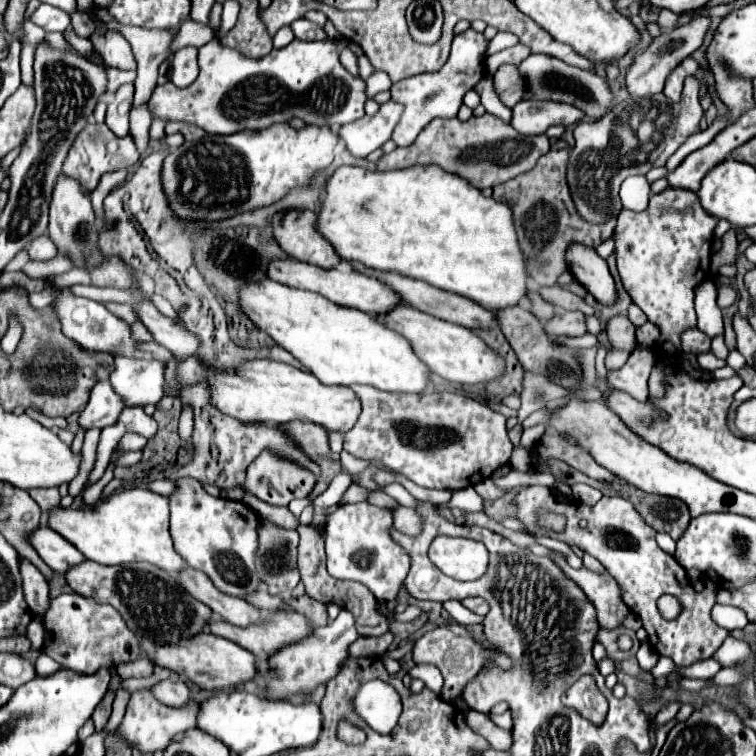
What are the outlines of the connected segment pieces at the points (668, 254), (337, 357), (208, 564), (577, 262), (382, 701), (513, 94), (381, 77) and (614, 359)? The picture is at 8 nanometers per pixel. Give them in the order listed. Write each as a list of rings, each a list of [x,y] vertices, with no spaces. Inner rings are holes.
[[[668,188],[662,194],[654,194],[644,212],[622,210],[616,224],[616,262],[618,272],[622,276],[622,284],[626,292],[632,296],[632,302],[640,306],[640,310],[648,316],[652,324],[660,328],[658,344],[664,352],[678,354],[680,352],[680,334],[688,328],[696,326],[694,312],[694,290],[696,286],[708,278],[710,274],[710,256],[712,256],[712,230],[718,220],[706,212],[698,204],[696,192],[686,192],[682,188]]]
[[[274,280],[244,284],[238,290],[240,308],[256,328],[288,350],[322,384],[370,384],[386,392],[418,394],[426,388],[430,370],[414,356],[410,344],[378,324],[368,312],[338,306],[320,294],[290,288]]]
[[[178,478],[174,480],[174,484],[176,490],[168,496],[168,500],[170,534],[176,552],[190,568],[204,572],[224,594],[244,598],[246,594],[258,590],[260,580],[254,572],[254,550],[258,546],[258,516],[254,514],[254,510],[242,502],[210,496],[202,488],[202,482],[198,482],[196,478]]]
[[[570,244],[566,250],[568,268],[574,278],[602,304],[612,306],[616,300],[614,278],[608,272],[608,264],[604,258],[596,254],[594,248],[586,244]]]
[[[382,680],[366,682],[358,690],[354,706],[356,712],[368,722],[368,726],[380,734],[392,732],[402,712],[400,694]]]
[[[502,64],[494,74],[494,88],[506,106],[514,106],[526,96],[526,80],[512,64]]]
[[[376,70],[365,82],[366,95],[370,99],[374,97],[374,94],[378,94],[378,92],[382,92],[382,90],[390,90],[390,86],[392,86],[390,76],[386,76],[382,70]]]
[[[614,316],[606,324],[606,334],[610,340],[610,352],[606,356],[606,368],[618,370],[626,364],[636,342],[636,326],[626,316]]]

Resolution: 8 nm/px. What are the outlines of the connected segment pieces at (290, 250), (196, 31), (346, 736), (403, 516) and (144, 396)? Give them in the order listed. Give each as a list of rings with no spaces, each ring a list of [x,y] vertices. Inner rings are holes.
[[[288,210],[280,222],[274,224],[274,240],[280,248],[300,262],[308,262],[320,268],[332,268],[340,264],[340,256],[334,248],[320,238],[316,230],[316,214],[312,210]]]
[[[186,20],[182,24],[182,28],[178,30],[178,36],[176,36],[174,44],[172,44],[172,52],[180,50],[184,46],[196,46],[196,48],[200,48],[200,46],[204,46],[210,40],[212,40],[212,30],[208,26],[198,24],[194,20]]]
[[[340,720],[338,724],[338,734],[336,734],[344,744],[362,744],[366,740],[366,734],[362,728],[346,722],[346,720]]]
[[[396,508],[394,510],[394,528],[402,534],[408,534],[408,536],[418,536],[422,532],[422,524],[424,524],[424,518],[412,510],[412,508]]]
[[[118,360],[114,376],[110,376],[110,384],[114,392],[122,398],[124,406],[148,406],[158,404],[164,396],[162,392],[162,364],[154,364],[154,360]]]

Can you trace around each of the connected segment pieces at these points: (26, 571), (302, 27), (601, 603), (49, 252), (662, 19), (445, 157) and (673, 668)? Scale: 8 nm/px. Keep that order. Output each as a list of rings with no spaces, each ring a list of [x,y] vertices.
[[[22,558],[20,564],[22,570],[22,580],[24,580],[24,596],[26,602],[32,610],[32,614],[36,618],[44,618],[48,606],[50,606],[50,594],[48,594],[48,582],[46,578],[40,574],[40,570],[36,566],[32,566],[26,558]]]
[[[300,18],[292,24],[292,30],[294,30],[294,36],[300,38],[300,40],[326,40],[326,32],[322,26],[314,24],[314,22],[308,22],[306,18]]]
[[[552,558],[564,572],[570,576],[582,590],[586,590],[586,596],[592,600],[598,612],[598,624],[602,628],[618,628],[622,620],[628,616],[628,608],[620,598],[618,584],[610,574],[596,574],[588,568],[574,570],[568,566],[562,558]]]
[[[40,236],[38,240],[34,240],[34,244],[28,246],[28,254],[32,260],[50,260],[58,254],[58,250],[54,248],[54,242],[50,240],[50,236]]]
[[[660,10],[660,16],[658,16],[658,26],[662,30],[672,30],[676,26],[676,20],[678,20],[678,14],[670,12],[670,10]]]
[[[492,114],[472,116],[468,122],[454,120],[432,120],[414,140],[414,144],[406,148],[396,148],[394,152],[382,156],[378,162],[378,170],[400,170],[416,164],[438,164],[446,172],[458,174],[468,180],[474,188],[494,188],[504,184],[524,172],[530,172],[540,156],[550,150],[550,140],[546,134],[540,136],[522,136],[512,124],[502,122]]]
[[[659,656],[657,664],[650,670],[650,673],[654,678],[666,677],[668,674],[673,672],[682,675],[682,672],[680,672],[680,668],[688,667],[676,666],[671,658]]]

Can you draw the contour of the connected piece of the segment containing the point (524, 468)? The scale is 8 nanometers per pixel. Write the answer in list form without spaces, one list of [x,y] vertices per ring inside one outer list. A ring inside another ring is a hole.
[[[514,447],[510,457],[510,464],[513,469],[522,472],[531,472],[531,461],[528,452],[521,447]]]

